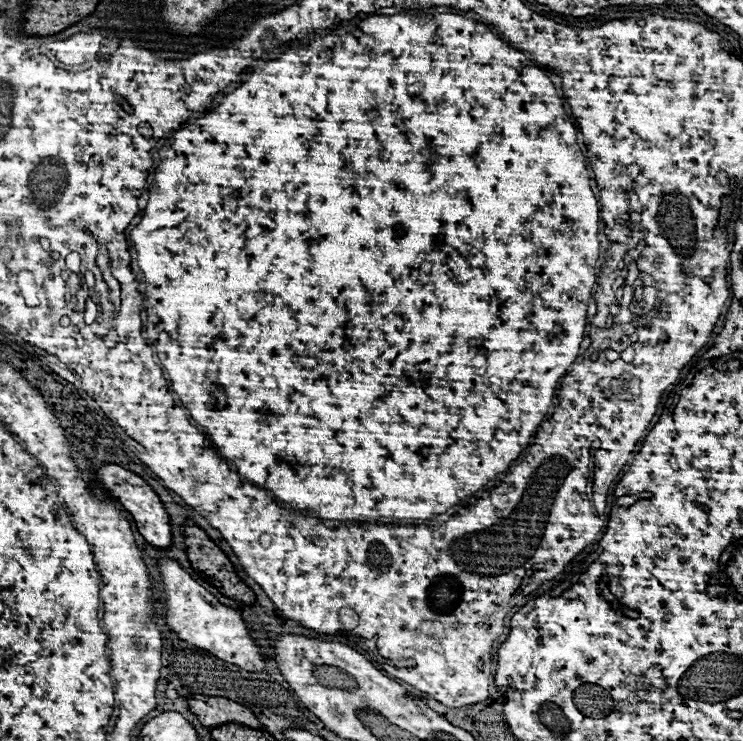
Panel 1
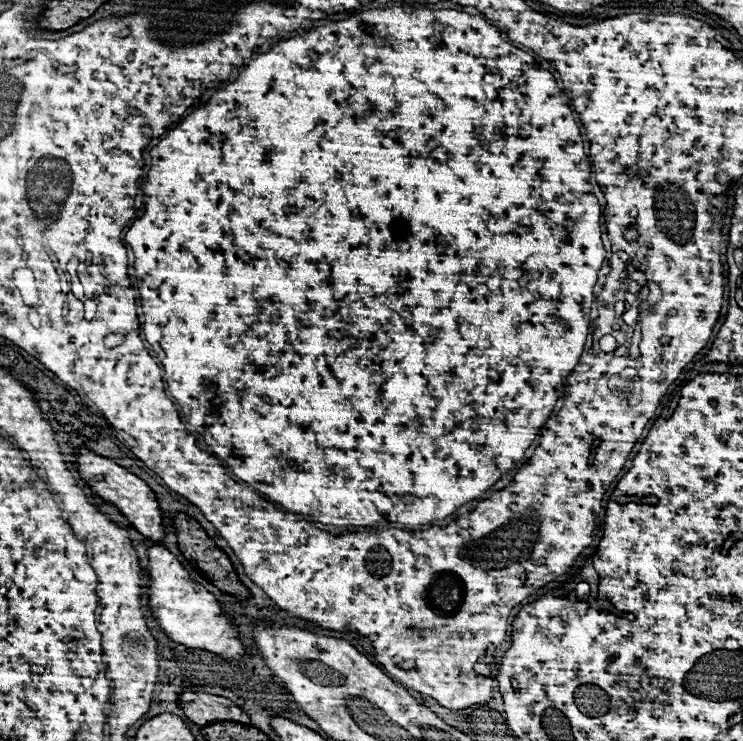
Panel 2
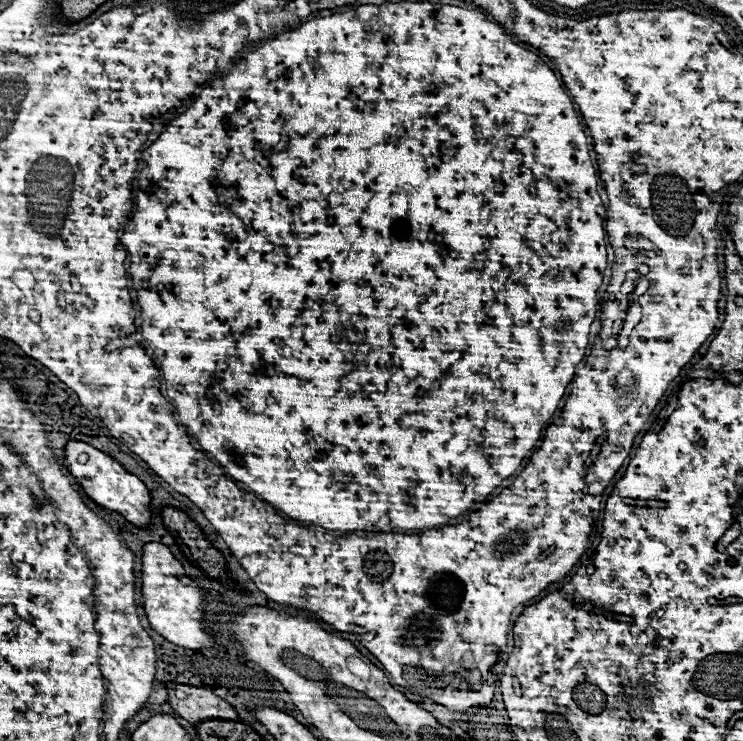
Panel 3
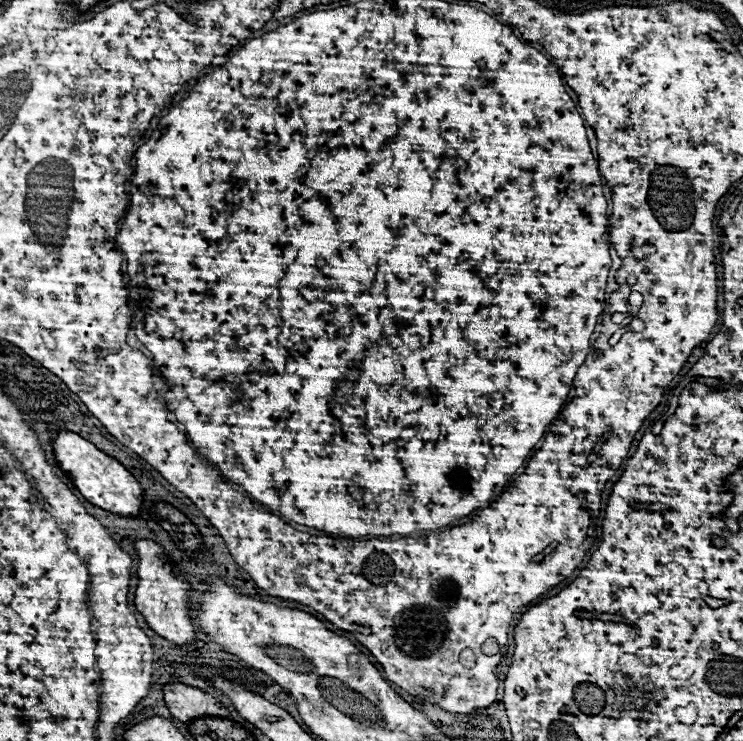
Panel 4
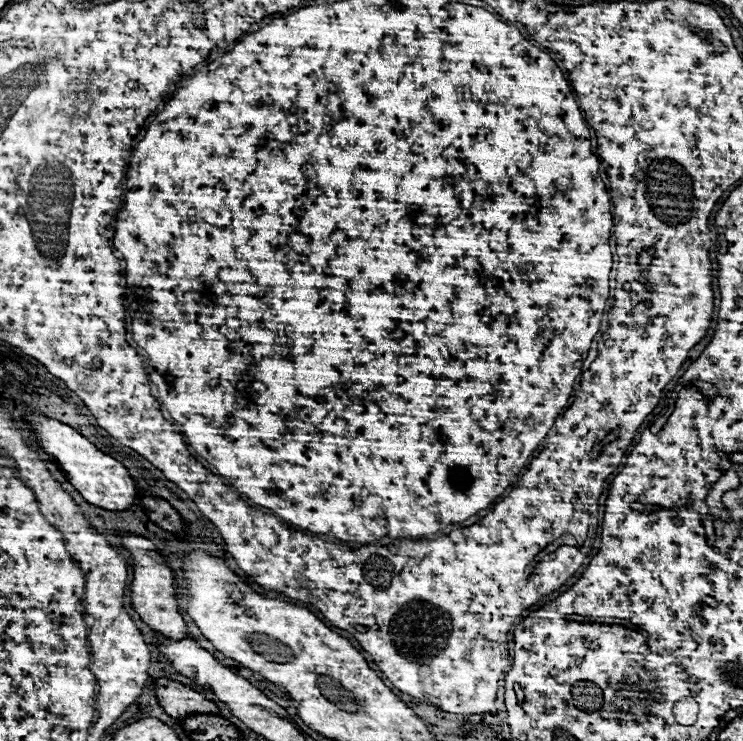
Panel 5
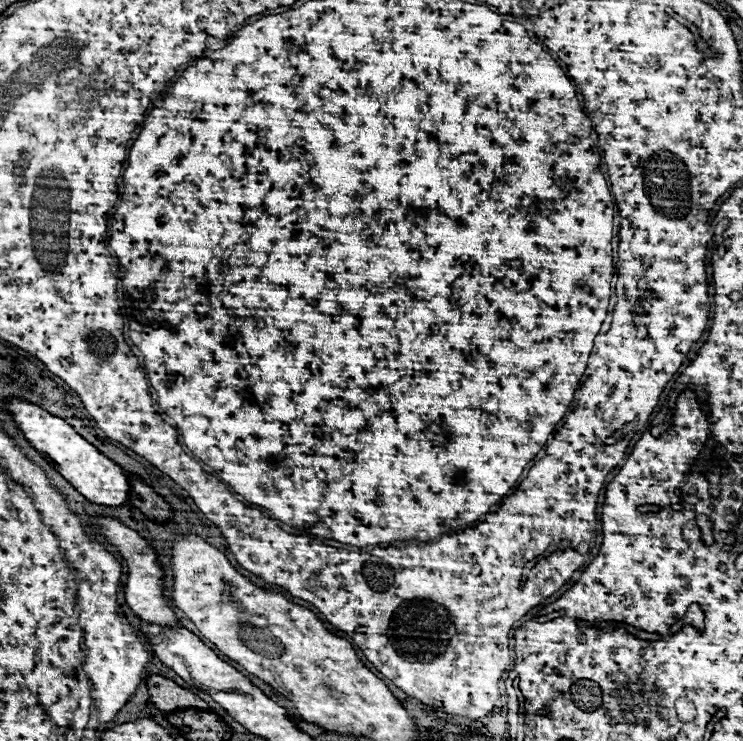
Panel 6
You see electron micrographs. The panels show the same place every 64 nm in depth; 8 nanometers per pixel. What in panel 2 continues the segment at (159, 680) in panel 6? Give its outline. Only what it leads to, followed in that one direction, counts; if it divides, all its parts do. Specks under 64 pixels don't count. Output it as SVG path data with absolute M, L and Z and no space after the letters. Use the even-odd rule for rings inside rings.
M184 690L180 694L178 706L186 714L188 720L194 724L212 724L220 720L232 720L240 724L250 724L250 718L228 698L208 694L208 692L194 692L194 690Z

